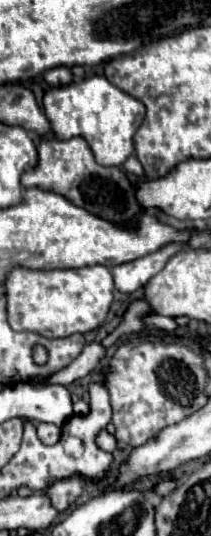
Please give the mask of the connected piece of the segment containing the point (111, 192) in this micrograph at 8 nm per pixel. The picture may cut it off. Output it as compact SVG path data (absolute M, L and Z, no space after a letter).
M75 137L69 141L59 139L45 139L37 147L39 159L33 171L23 173L21 185L23 187L37 187L43 191L53 191L69 201L77 203L77 207L85 207L87 211L93 211L93 215L109 219L117 225L135 225L135 215L141 211L139 203L135 201L135 187L131 185L129 177L119 167L103 167L97 165L93 159L93 153L85 139Z

